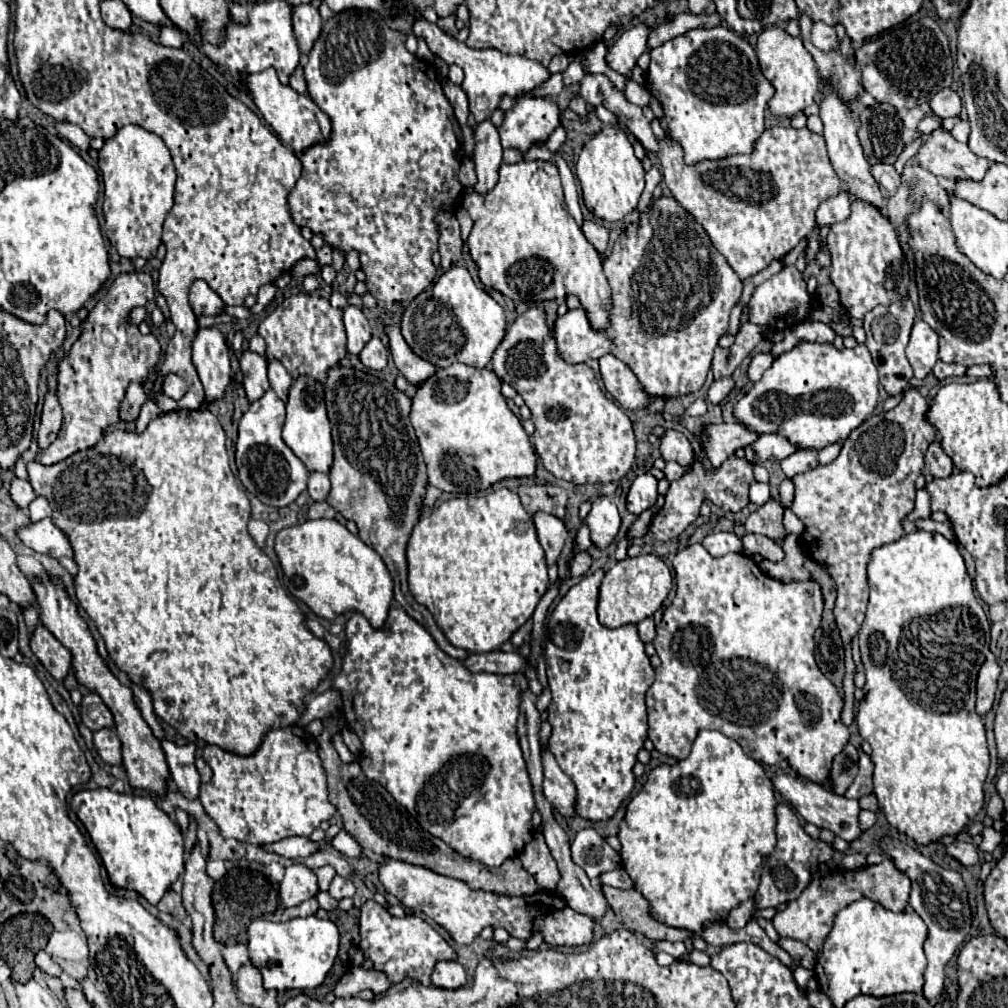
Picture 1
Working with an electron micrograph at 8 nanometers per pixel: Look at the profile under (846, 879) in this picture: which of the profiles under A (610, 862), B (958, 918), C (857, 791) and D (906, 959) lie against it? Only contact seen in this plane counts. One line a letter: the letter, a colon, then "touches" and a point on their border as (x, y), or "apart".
A: apart
B: touches (901, 872)
C: apart
D: touches (853, 902)

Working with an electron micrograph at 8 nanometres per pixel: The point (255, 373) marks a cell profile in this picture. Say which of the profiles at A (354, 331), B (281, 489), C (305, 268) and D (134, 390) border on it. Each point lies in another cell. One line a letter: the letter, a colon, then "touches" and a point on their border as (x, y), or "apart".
A: apart
B: touches (261, 396)
C: apart
D: apart

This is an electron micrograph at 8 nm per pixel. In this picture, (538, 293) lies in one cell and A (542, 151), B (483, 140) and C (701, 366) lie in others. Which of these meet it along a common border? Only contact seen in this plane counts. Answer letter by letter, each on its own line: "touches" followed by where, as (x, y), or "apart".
A: touches (537, 159)
B: touches (494, 186)
C: touches (610, 300)

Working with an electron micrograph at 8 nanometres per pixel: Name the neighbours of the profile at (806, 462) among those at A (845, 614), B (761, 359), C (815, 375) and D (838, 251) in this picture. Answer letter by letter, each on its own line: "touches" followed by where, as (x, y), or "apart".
A: touches (805, 471)
B: apart
C: touches (808, 448)
D: apart

